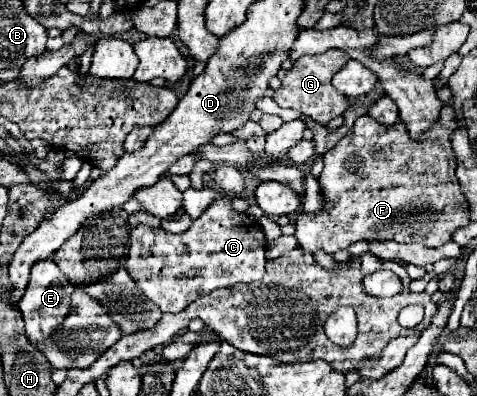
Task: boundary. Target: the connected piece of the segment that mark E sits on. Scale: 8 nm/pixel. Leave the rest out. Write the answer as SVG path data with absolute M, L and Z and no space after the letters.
M45 258L45 260L39 260L37 264L33 264L25 294L21 296L21 300L17 304L23 314L25 334L29 340L33 340L37 344L45 344L57 332L57 328L63 324L63 320L71 312L71 294L73 294L73 286L63 276L63 272L53 262L53 258Z

